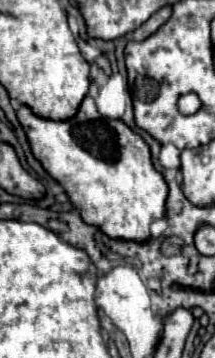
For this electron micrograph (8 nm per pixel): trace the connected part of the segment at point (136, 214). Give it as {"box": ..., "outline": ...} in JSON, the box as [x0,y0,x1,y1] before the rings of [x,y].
{"box":[16,95,168,243],"outline":[[[90,95],[84,97],[78,113],[66,121],[42,119],[24,105],[16,111],[16,117],[22,129],[26,131],[32,155],[42,163],[42,167],[50,173],[50,177],[54,177],[64,187],[74,207],[80,209],[80,215],[86,223],[100,227],[108,237],[114,237],[114,239],[130,239],[130,241],[142,243],[152,237],[150,235],[152,221],[164,217],[164,199],[168,195],[168,185],[164,183],[162,173],[154,169],[150,149],[138,133],[134,133],[122,121],[104,119],[98,113],[96,103]]]}

